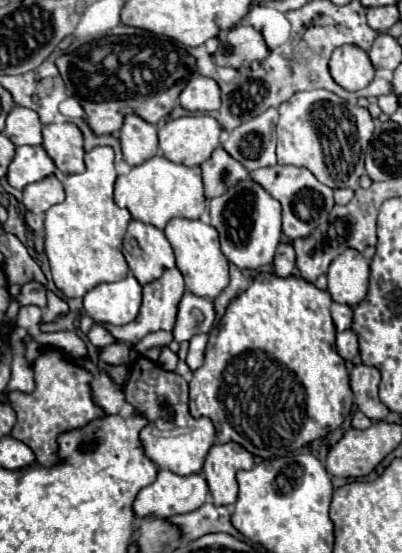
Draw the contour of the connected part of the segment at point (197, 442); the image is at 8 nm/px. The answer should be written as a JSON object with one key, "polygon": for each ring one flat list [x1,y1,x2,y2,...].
{"polygon":[[140,356,130,366,130,378,124,384,126,402,136,408,146,408,148,424,140,430,140,442,146,446,146,456,160,468,180,476,196,474,202,470,204,458,216,440,214,424,210,418,194,418,188,412,188,382,148,358]]}

